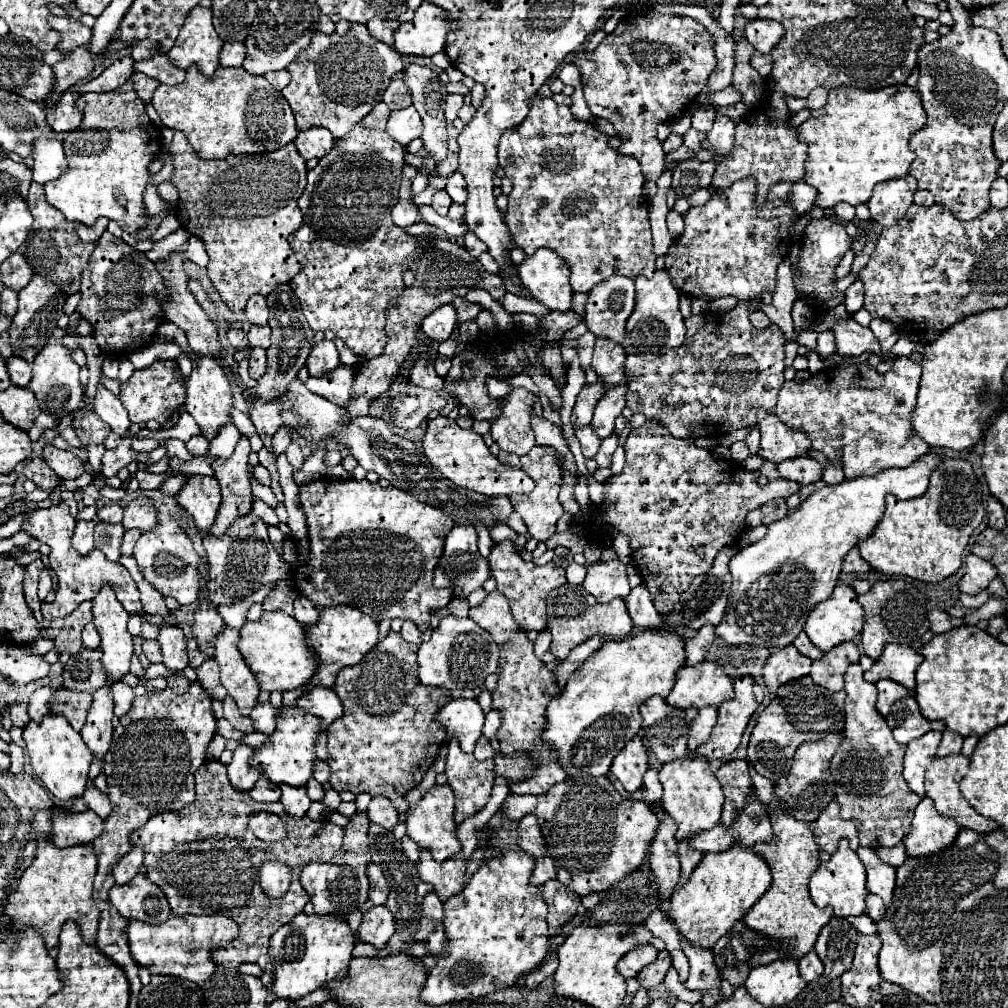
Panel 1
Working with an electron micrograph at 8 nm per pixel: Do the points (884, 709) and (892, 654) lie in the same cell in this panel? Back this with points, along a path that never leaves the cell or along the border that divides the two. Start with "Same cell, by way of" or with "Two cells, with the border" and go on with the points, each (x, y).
Two cells, with the border (876, 684), (880, 682), (880, 680), (888, 679), (892, 682), (899, 683), (899, 685), (902, 685), (903, 687), (907, 687), (907, 689), (915, 690)

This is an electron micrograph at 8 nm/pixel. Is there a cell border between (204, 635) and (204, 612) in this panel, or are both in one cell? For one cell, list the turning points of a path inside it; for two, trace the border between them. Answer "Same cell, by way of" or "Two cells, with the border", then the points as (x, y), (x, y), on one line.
Same cell, by way of (203, 624)

